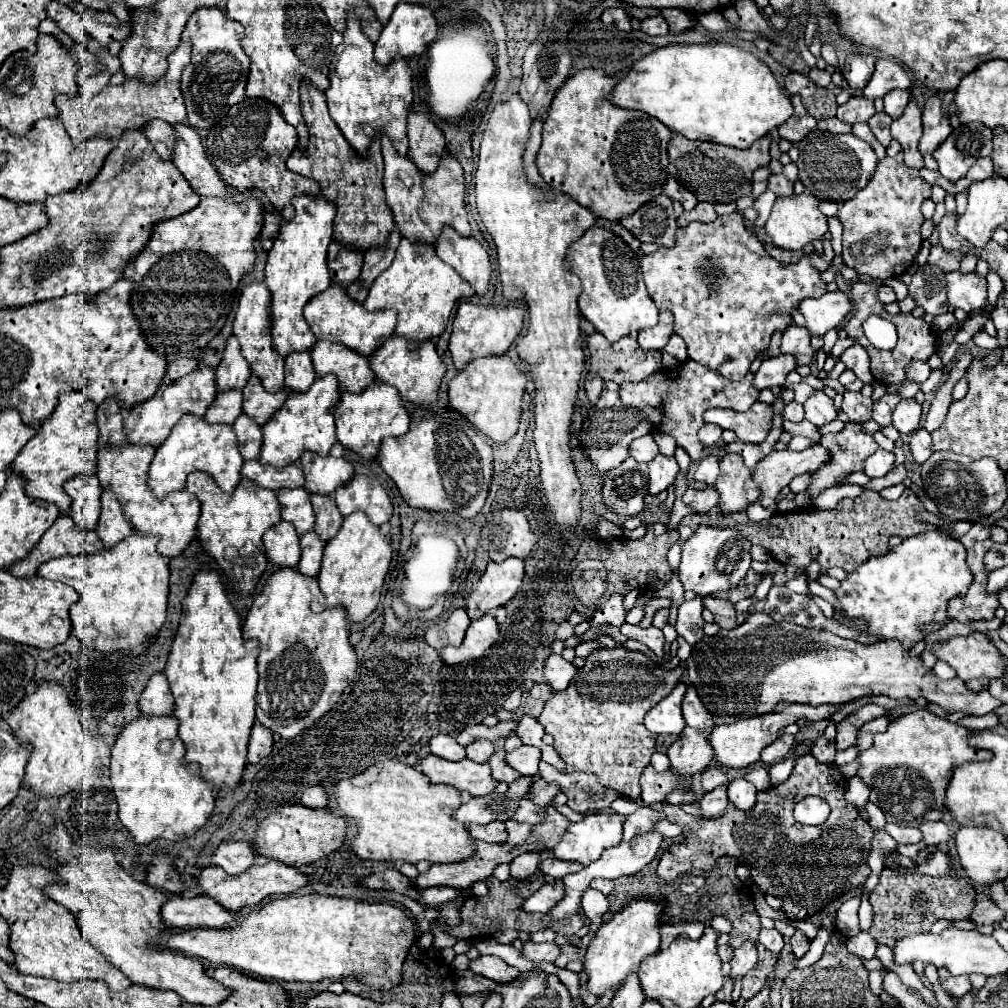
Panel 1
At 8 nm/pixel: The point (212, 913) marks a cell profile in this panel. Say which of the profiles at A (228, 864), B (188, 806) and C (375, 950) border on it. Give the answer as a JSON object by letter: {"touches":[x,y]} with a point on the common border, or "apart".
{"A":"apart","B":"apart","C":{"touches":[211,927]}}

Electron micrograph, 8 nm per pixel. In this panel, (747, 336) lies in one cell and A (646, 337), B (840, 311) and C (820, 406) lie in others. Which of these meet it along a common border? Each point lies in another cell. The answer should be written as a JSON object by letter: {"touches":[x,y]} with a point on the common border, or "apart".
{"A":{"touches":[673,317]},"B":{"touches":[812,297]},"C":"apart"}

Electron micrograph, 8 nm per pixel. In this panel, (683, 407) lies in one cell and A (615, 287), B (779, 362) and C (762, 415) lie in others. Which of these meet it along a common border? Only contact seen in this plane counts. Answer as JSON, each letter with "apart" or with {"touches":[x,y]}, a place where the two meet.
{"A":"apart","B":{"touches":[753,384]},"C":{"touches":[726,408]}}

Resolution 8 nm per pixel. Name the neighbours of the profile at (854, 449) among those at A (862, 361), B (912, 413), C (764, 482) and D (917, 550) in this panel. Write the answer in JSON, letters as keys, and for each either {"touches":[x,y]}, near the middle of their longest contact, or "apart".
{"A":"apart","B":"apart","C":{"touches":[829,455]},"D":"apart"}

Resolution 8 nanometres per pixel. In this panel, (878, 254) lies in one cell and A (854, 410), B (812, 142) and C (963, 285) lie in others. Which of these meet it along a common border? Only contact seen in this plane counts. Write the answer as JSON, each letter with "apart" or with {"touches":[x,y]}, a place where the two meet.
{"A":"apart","B":{"touches":[864,187]},"C":"apart"}

